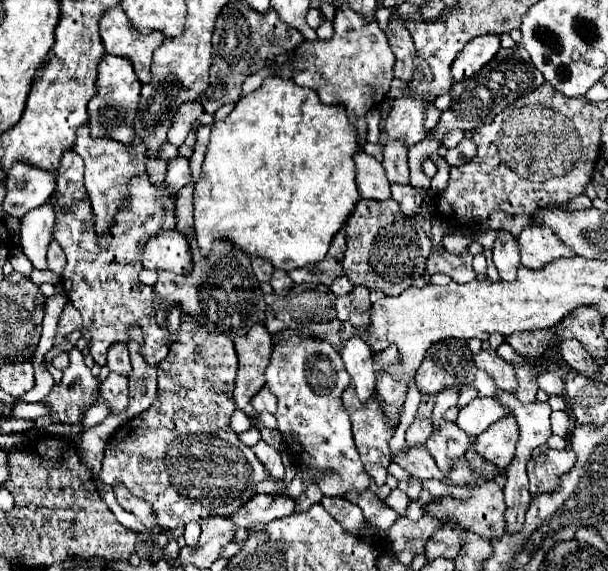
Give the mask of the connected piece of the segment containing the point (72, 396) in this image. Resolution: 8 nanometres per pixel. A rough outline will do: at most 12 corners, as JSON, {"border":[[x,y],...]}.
{"border":[[79,349],[43,403],[49,419],[83,425],[99,379]]}

